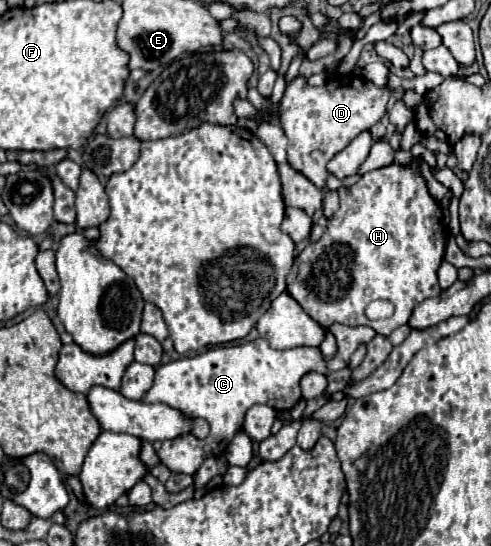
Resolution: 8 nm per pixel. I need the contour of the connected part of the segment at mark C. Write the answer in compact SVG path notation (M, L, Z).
M332 324L330 332L338 342L338 352L332 360L324 360L320 348L290 348L290 350L274 350L261 337L236 344L236 346L216 346L192 358L180 358L156 368L154 384L144 394L144 402L164 402L170 408L180 410L188 418L202 418L210 424L210 434L200 440L190 434L154 442L154 450L164 466L170 472L196 474L200 464L208 456L220 456L236 432L242 430L242 416L246 408L254 404L266 404L278 412L290 410L300 398L300 378L308 372L330 374L348 366L352 352L360 342L368 344L376 332L370 326L344 326Z

